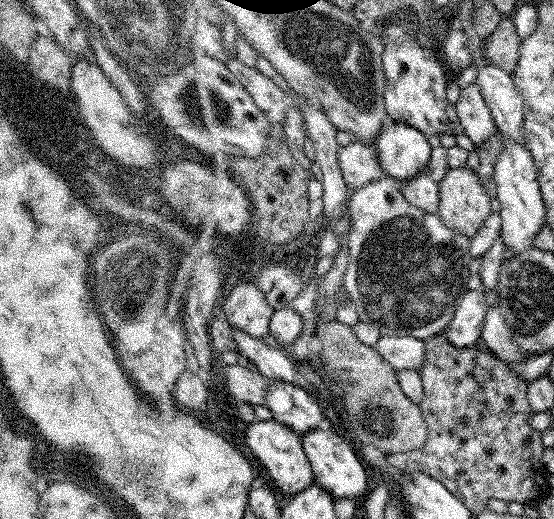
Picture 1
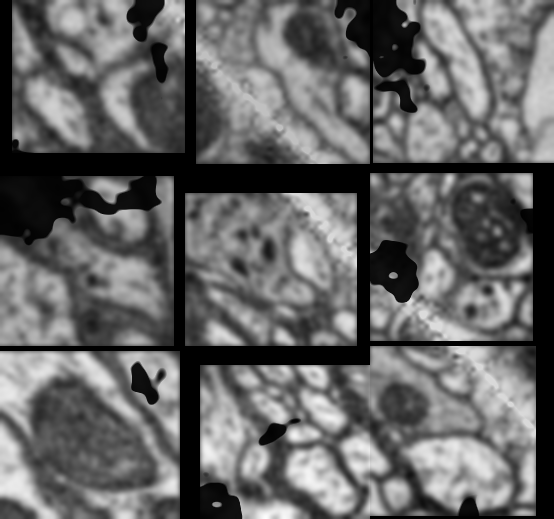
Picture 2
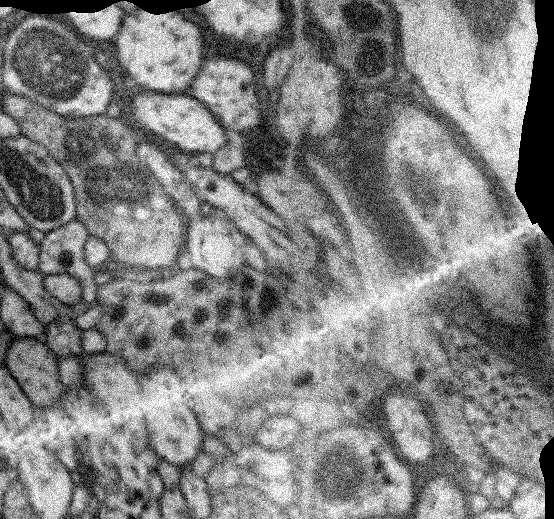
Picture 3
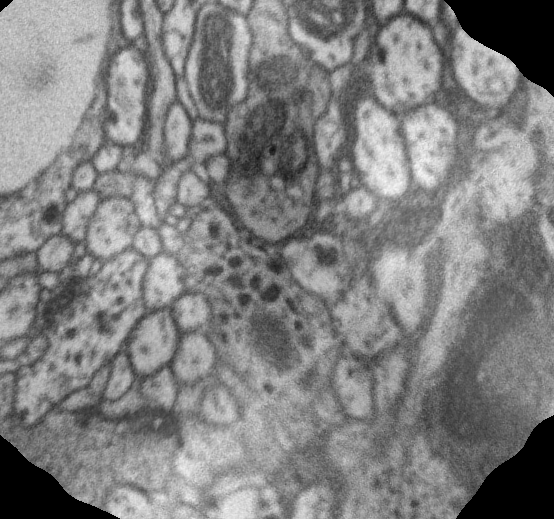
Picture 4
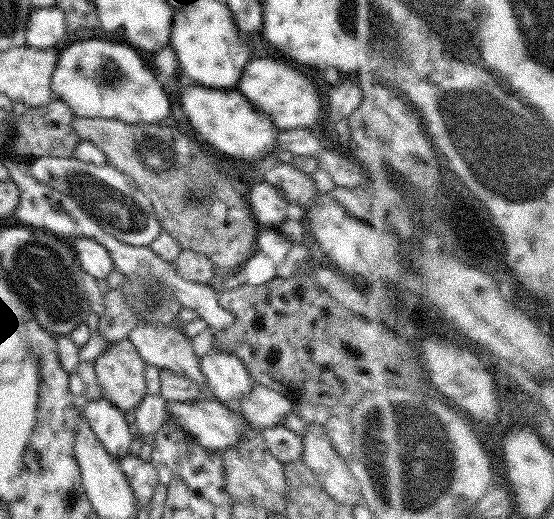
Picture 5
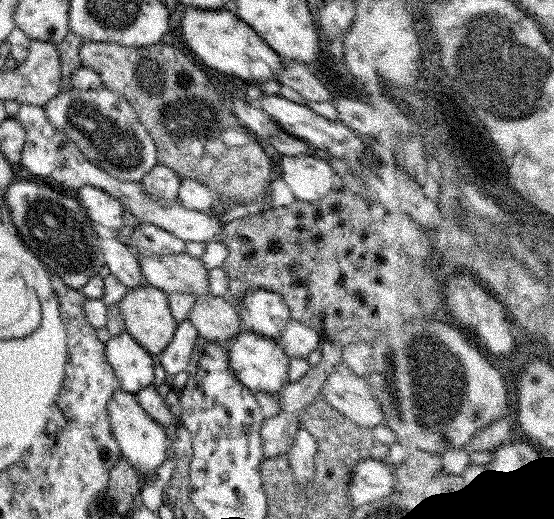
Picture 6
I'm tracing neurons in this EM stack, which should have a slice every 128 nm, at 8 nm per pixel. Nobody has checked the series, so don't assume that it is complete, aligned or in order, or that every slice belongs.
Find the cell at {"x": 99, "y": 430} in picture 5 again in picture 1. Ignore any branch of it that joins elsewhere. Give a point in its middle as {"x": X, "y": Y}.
{"x": 474, "y": 116}

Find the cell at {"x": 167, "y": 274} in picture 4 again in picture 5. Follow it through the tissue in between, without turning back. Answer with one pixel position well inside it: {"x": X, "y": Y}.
{"x": 174, "y": 386}

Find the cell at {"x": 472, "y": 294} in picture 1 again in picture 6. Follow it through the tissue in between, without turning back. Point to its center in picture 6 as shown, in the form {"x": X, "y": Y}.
{"x": 107, "y": 213}

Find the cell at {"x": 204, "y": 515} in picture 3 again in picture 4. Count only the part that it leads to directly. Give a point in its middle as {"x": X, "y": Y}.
{"x": 121, "y": 381}

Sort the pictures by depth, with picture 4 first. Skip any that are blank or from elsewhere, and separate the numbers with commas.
4, 3, 6, 5, 2, 1

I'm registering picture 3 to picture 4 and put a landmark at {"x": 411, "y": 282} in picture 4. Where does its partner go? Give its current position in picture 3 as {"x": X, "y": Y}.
{"x": 303, "y": 198}

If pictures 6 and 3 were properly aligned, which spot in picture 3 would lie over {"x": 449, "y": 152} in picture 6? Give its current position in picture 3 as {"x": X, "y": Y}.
{"x": 362, "y": 247}

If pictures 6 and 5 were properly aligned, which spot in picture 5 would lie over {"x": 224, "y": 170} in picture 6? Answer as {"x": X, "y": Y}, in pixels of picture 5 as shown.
{"x": 220, "y": 247}

